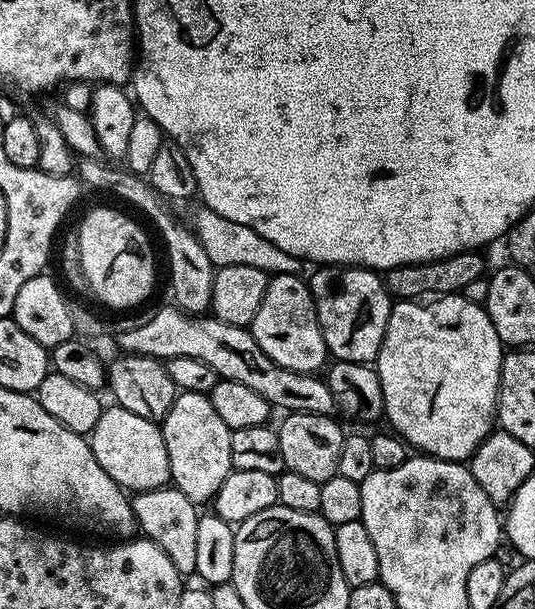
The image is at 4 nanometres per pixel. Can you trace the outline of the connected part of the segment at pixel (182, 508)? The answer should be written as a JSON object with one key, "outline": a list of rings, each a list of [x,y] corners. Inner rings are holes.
{"outline":[[[174,485],[134,492],[130,496],[130,501],[138,530],[146,538],[161,545],[161,549],[165,549],[165,557],[169,557],[169,561],[177,565],[180,575],[194,576],[197,565],[197,521],[201,514],[200,508]]]}

